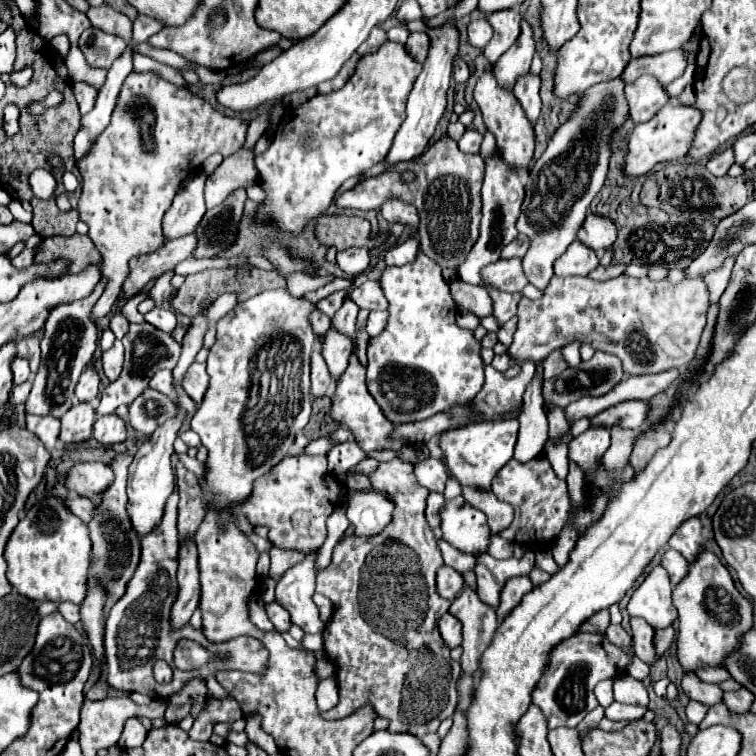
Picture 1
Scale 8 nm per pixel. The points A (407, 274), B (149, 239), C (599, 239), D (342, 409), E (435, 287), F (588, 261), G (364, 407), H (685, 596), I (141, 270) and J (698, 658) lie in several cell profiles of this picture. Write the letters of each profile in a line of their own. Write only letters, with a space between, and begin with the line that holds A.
A E
B
C
D G
F
H J
I

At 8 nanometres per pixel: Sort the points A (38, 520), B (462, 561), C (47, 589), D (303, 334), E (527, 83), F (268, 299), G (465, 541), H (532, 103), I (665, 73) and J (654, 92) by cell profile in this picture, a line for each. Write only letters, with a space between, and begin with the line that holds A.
A C
B
D F
E H
G
I
J

